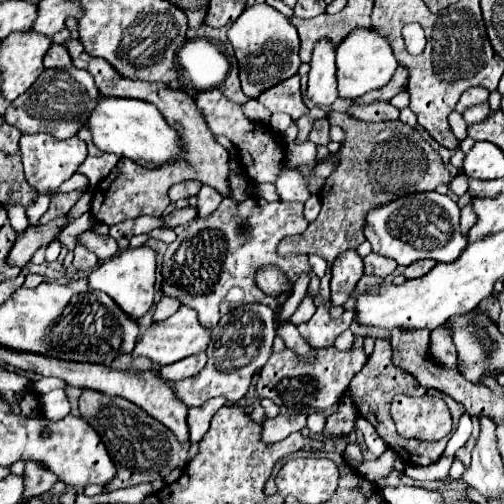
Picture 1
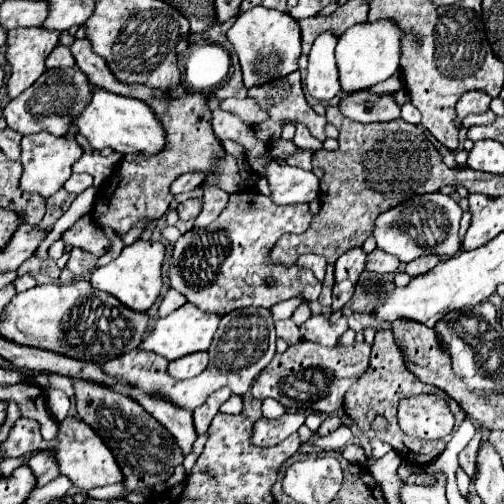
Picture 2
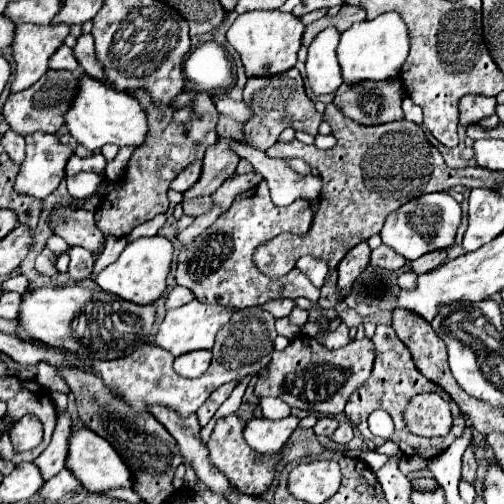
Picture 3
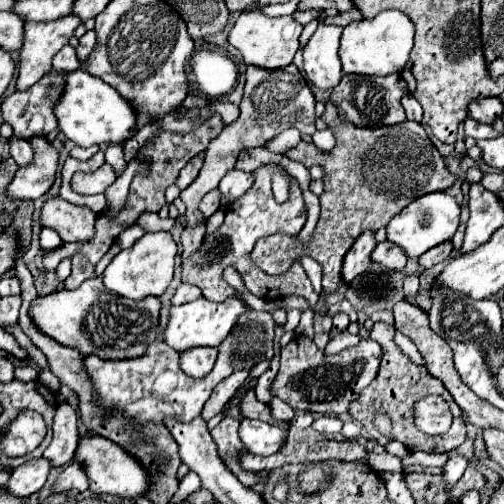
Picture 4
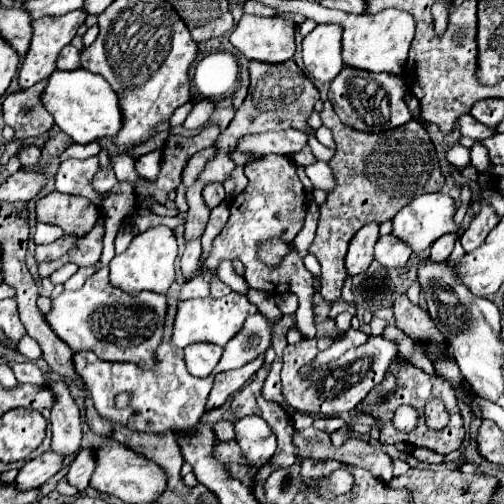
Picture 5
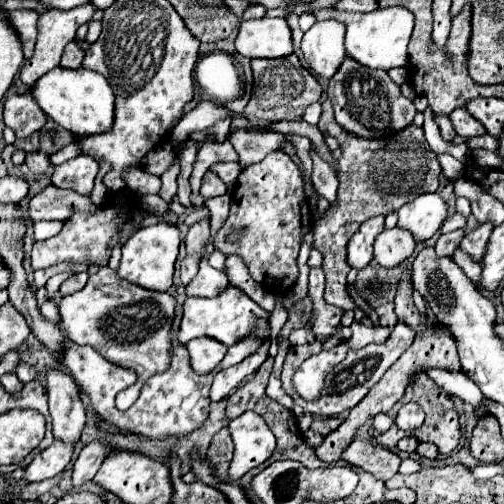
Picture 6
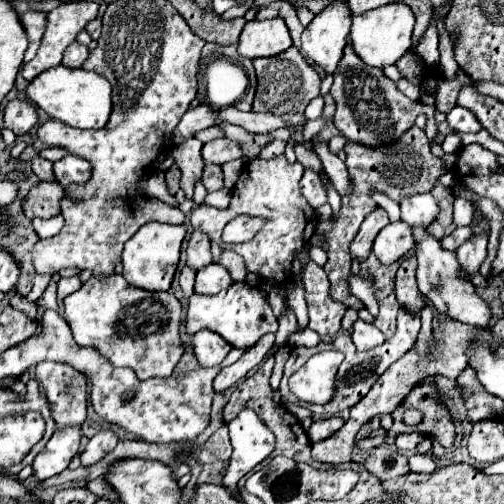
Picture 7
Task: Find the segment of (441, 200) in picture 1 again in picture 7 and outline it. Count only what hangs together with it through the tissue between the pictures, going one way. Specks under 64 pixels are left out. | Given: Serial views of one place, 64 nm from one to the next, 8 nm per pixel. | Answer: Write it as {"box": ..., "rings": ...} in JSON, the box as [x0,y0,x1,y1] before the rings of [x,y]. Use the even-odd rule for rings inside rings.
{"box":[400,194,438,226],"rings":[[[412,194],[400,200],[402,220],[408,226],[430,226],[438,214],[438,204],[432,194]]]}

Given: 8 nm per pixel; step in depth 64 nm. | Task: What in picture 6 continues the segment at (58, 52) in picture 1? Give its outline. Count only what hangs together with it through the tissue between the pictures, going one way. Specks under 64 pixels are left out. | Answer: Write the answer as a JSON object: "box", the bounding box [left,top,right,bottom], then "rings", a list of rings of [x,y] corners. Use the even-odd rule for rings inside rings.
{"box":[60,42,84,68],"rings":[[[72,42],[72,44],[68,44],[64,48],[60,66],[62,68],[80,68],[82,66],[82,58],[84,58],[84,50],[76,42]]]}

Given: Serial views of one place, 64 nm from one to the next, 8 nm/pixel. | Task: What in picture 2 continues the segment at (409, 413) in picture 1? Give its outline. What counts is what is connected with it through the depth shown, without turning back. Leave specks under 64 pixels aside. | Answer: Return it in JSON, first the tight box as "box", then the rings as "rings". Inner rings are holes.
{"box":[398,396,454,440],"rings":[[[412,396],[400,402],[398,422],[400,428],[409,436],[436,440],[452,432],[454,416],[444,398]]]}

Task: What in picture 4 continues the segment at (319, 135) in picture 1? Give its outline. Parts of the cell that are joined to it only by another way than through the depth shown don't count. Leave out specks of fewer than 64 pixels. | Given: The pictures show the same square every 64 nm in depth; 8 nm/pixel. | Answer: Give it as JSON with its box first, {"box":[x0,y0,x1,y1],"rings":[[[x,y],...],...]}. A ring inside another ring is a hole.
{"box":[180,64,316,228],"rings":[[[290,64],[278,70],[266,70],[266,68],[254,68],[248,66],[246,70],[246,86],[244,86],[244,98],[240,102],[240,116],[236,122],[224,126],[224,130],[218,134],[216,140],[212,140],[212,144],[206,150],[206,162],[196,178],[196,182],[180,192],[180,198],[186,202],[188,210],[186,210],[186,228],[194,228],[198,224],[202,224],[206,218],[200,212],[198,204],[202,200],[202,196],[210,190],[214,190],[220,180],[235,167],[238,152],[242,148],[252,148],[252,146],[262,146],[266,140],[274,138],[276,134],[280,134],[286,128],[298,128],[302,134],[313,135],[316,132],[314,120],[314,104],[316,98],[308,86],[308,82],[304,80],[304,76],[300,74],[300,70]]]}

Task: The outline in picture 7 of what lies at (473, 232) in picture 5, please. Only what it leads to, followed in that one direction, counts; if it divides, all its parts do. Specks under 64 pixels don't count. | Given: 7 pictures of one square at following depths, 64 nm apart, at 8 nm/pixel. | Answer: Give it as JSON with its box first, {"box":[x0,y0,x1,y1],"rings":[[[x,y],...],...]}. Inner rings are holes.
{"box":[456,234,488,280],"rings":[[[474,234],[468,242],[464,242],[458,250],[456,250],[456,258],[460,264],[460,272],[466,280],[472,278],[472,274],[476,274],[486,258],[486,244],[488,244],[488,234]]]}

